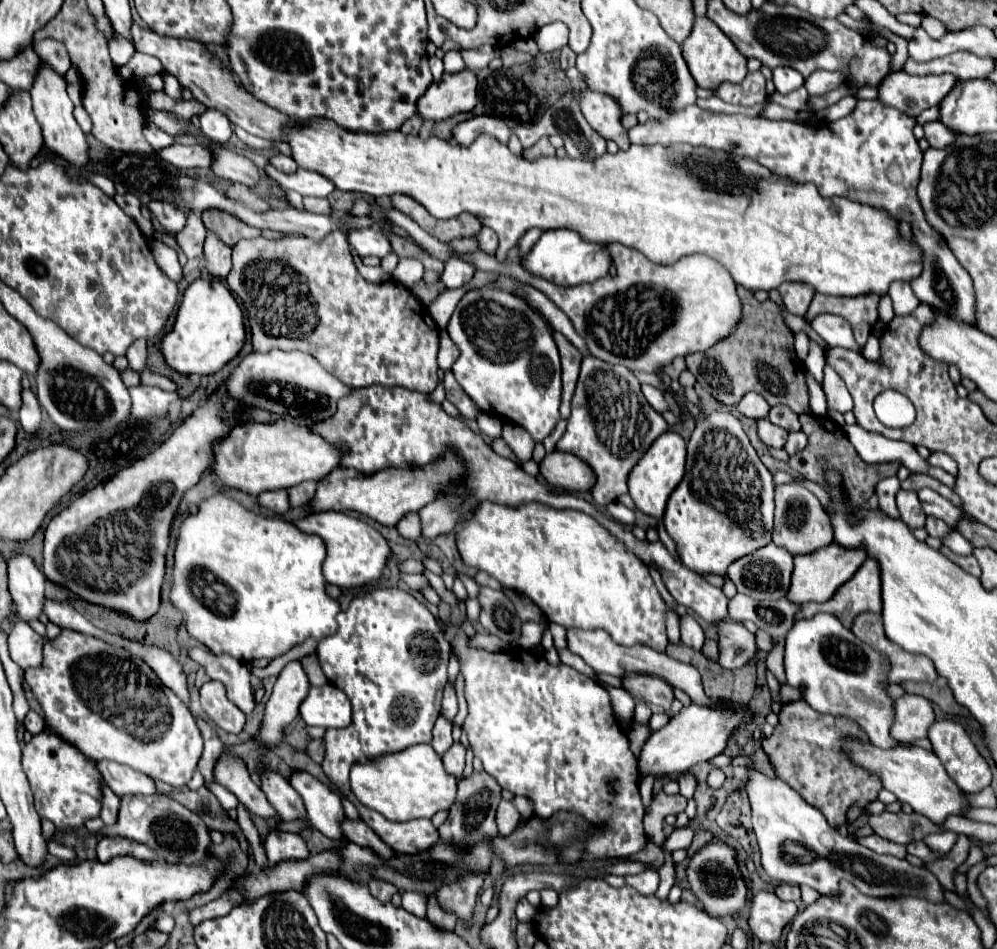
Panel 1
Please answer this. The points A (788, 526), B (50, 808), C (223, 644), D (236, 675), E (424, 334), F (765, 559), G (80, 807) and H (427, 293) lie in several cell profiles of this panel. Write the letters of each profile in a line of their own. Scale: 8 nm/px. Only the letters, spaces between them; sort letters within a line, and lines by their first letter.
A
B G
C
D
E
F
H

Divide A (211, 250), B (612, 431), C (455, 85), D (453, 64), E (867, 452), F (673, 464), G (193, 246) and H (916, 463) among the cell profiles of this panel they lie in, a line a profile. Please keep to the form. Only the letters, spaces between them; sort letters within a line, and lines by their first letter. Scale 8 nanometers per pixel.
A
B
C
D
E H
F
G

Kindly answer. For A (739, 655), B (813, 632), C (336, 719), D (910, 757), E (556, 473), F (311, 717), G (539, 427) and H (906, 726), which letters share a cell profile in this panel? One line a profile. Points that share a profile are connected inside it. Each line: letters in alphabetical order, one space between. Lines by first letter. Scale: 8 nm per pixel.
A
B
C F
D
E
G
H

